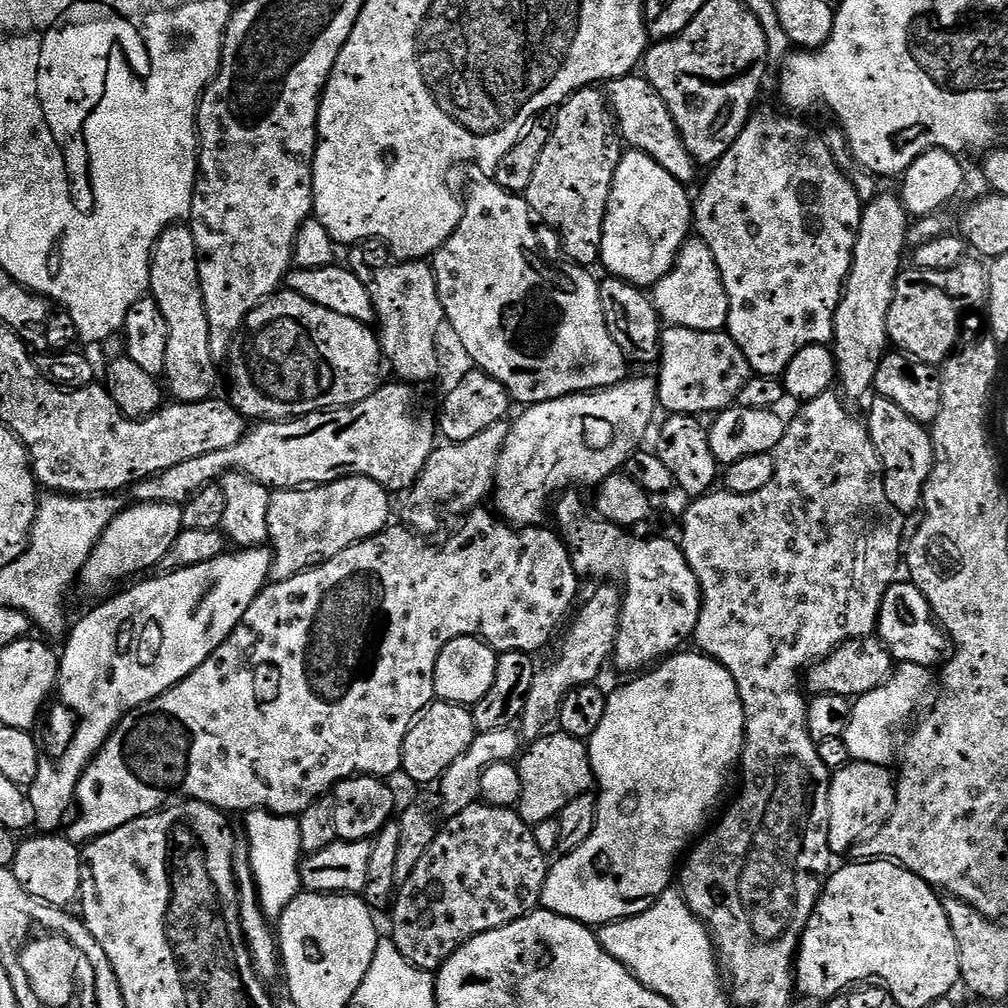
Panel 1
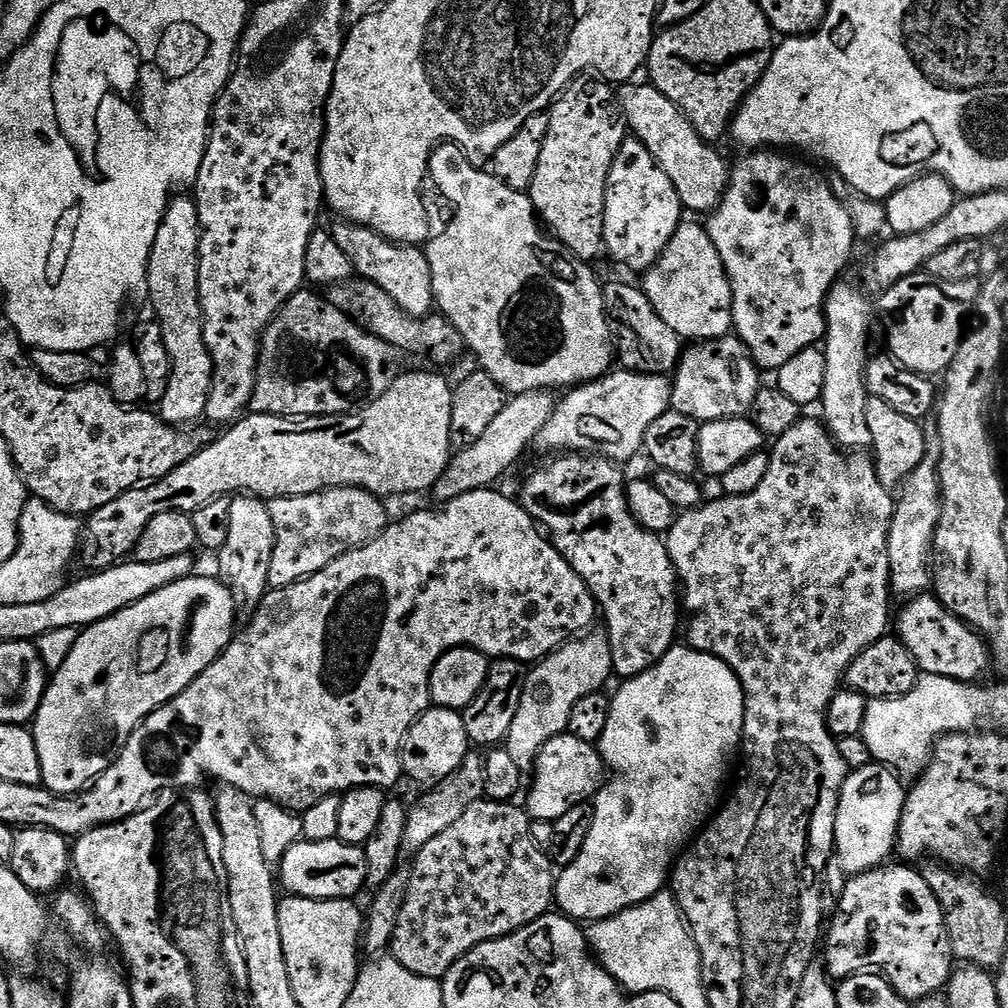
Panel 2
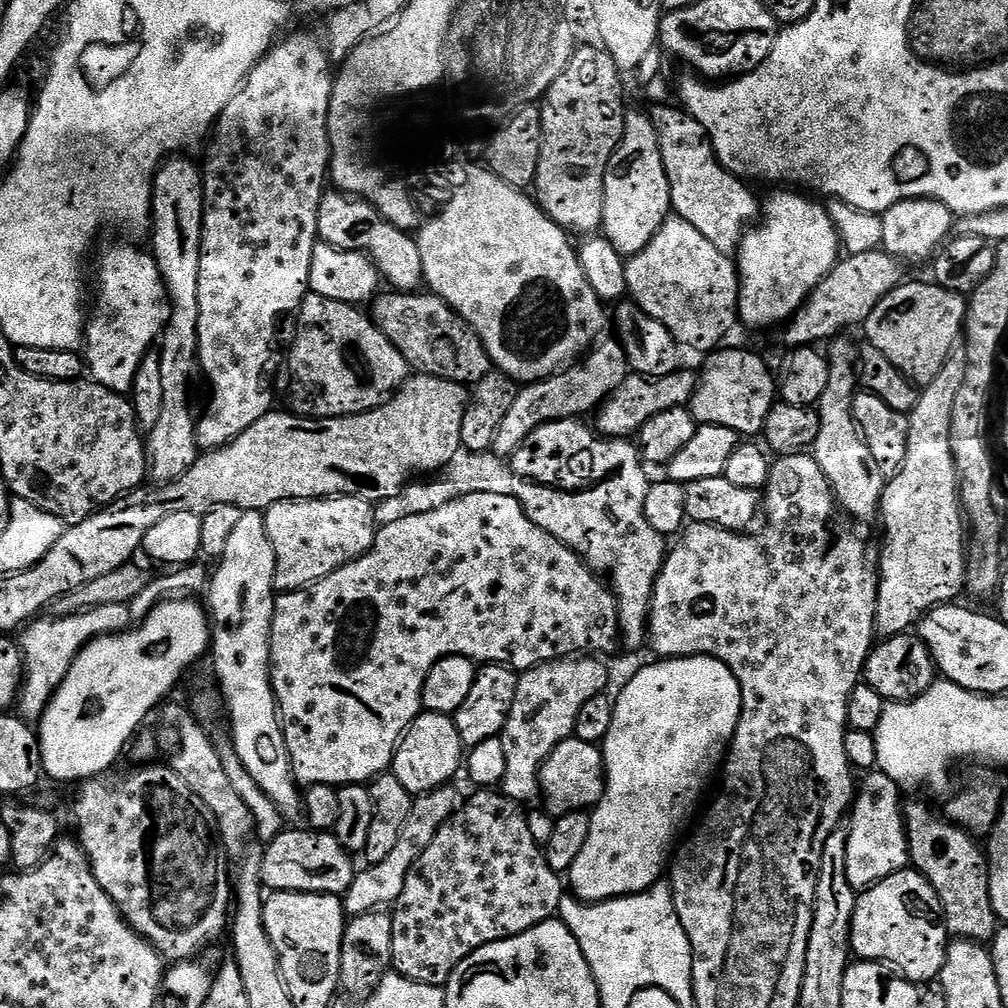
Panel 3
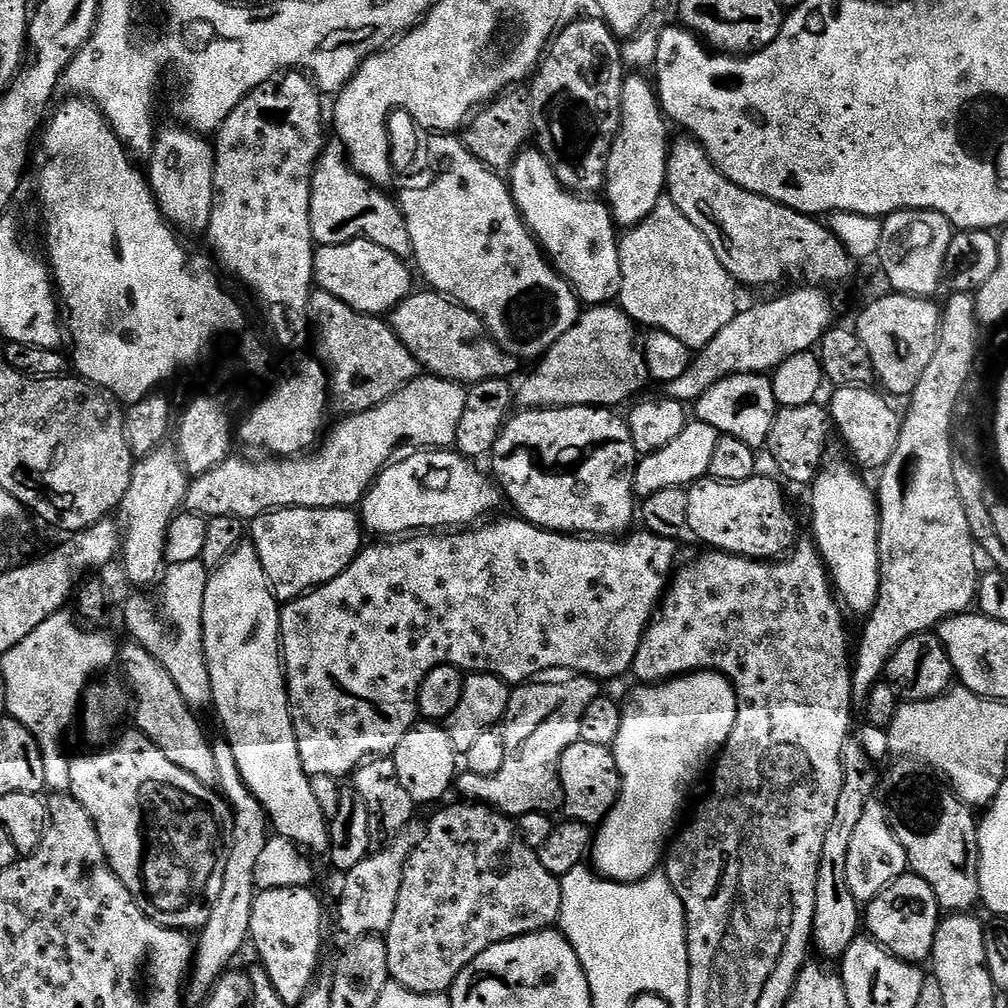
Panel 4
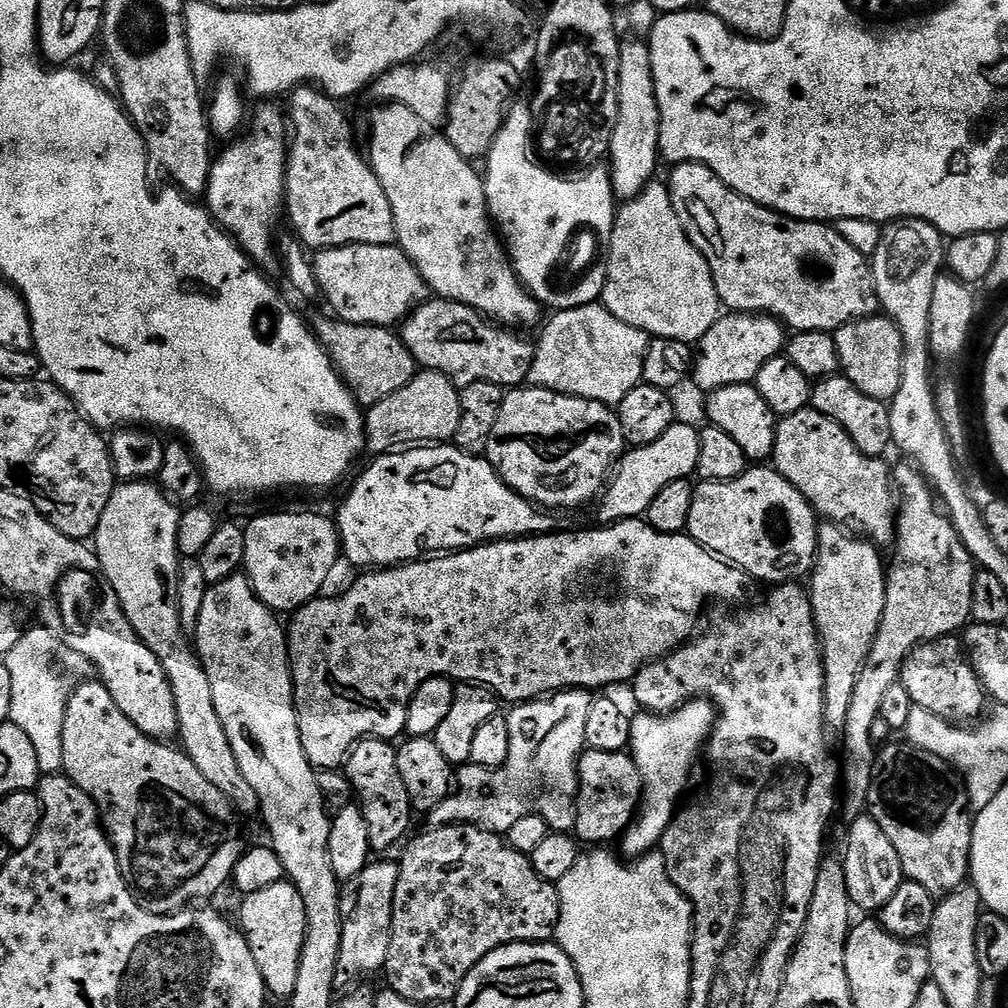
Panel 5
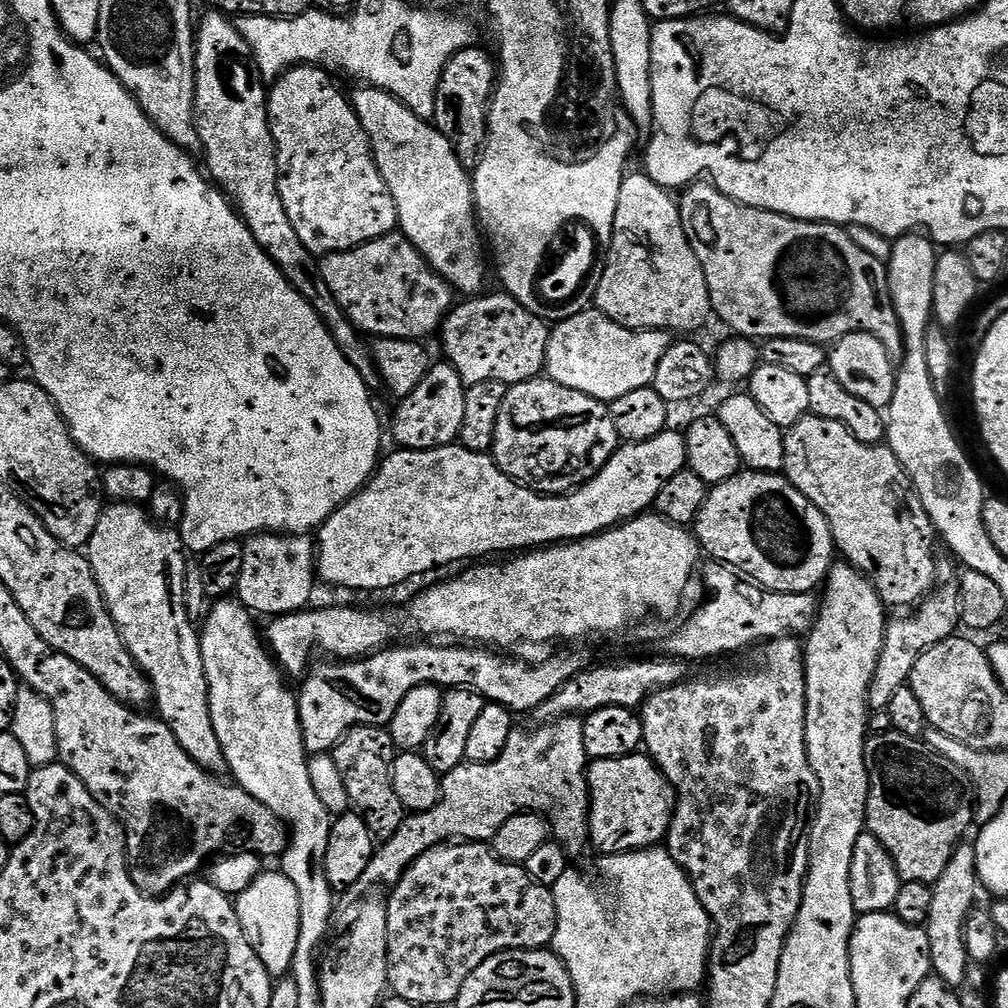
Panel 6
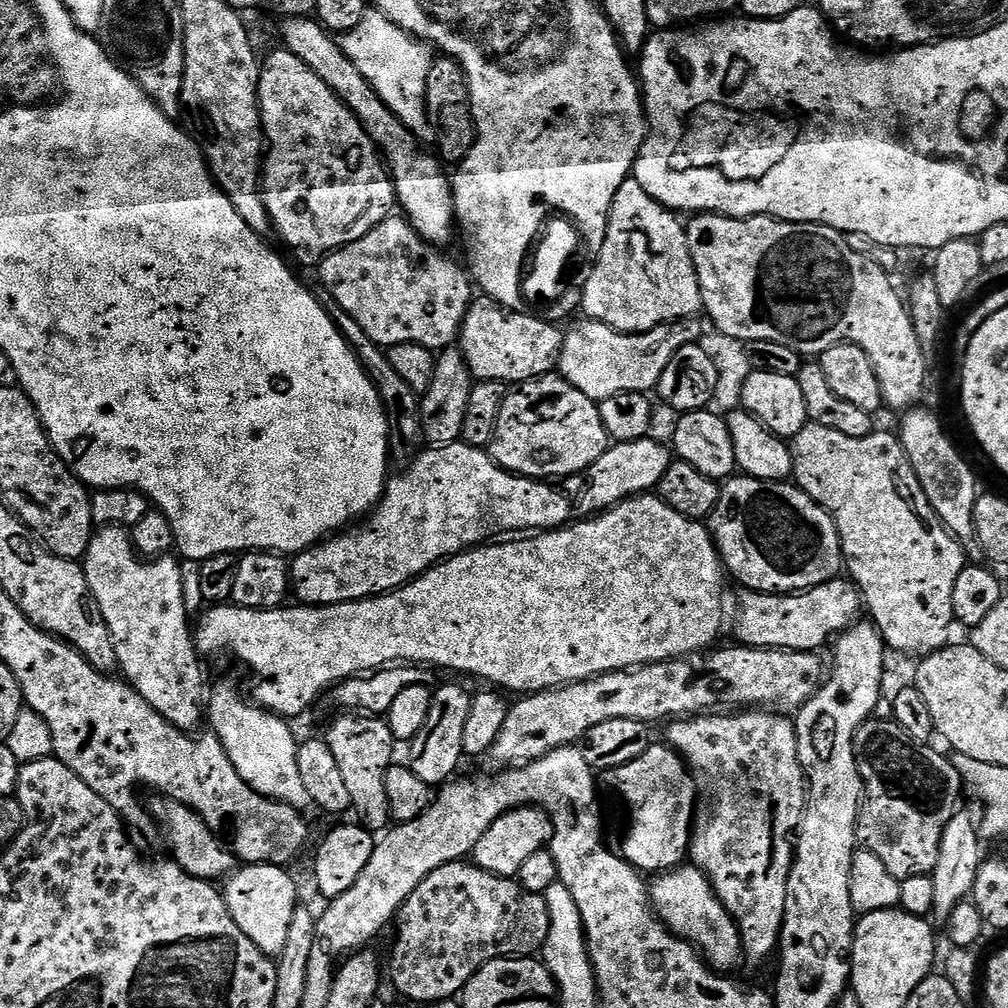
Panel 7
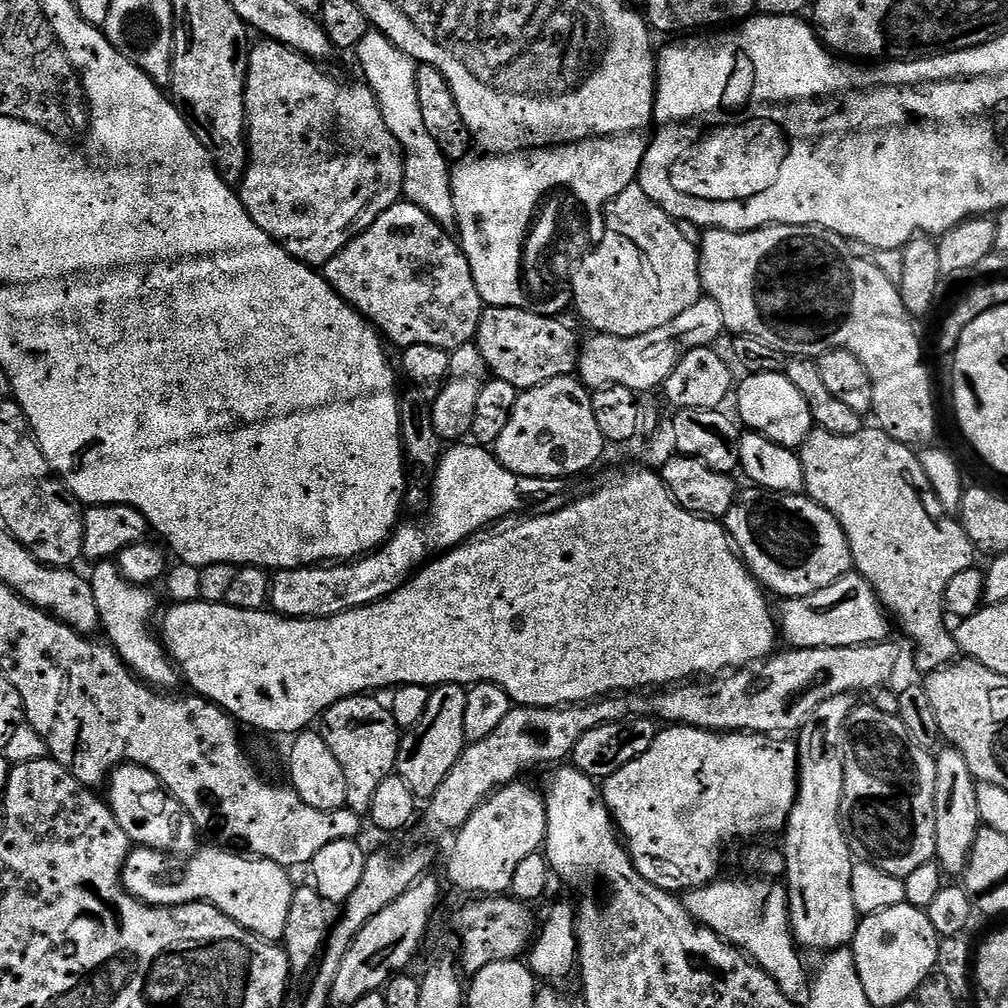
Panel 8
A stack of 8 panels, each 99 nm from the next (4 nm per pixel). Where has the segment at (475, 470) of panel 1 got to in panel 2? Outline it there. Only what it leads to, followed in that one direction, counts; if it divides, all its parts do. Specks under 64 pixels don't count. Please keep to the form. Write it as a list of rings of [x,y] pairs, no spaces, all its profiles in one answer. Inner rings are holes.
[[[551,391],[543,392],[521,392],[513,395],[507,401],[502,410],[502,414],[498,414],[498,418],[494,418],[492,425],[486,430],[486,434],[482,434],[482,438],[478,442],[474,442],[469,448],[460,448],[453,455],[452,460],[448,463],[448,469],[442,474],[442,478],[437,482],[434,489],[434,496],[440,499],[440,502],[447,502],[458,498],[462,494],[466,494],[470,490],[478,490],[479,488],[487,488],[495,485],[496,479],[503,472],[508,472],[515,466],[516,460],[520,460],[524,456],[524,451],[539,437],[542,426],[546,426],[546,422],[550,422],[552,412],[556,408],[558,400]]]

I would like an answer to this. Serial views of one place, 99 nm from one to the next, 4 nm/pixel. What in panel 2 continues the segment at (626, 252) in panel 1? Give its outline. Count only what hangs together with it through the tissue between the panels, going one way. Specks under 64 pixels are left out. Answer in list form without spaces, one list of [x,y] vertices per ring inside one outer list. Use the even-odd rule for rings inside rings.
[[[625,139],[624,145],[618,150],[610,166],[606,202],[604,246],[607,255],[612,255],[618,263],[628,268],[651,268],[682,223],[682,205],[674,182],[666,178],[660,164],[641,140]]]

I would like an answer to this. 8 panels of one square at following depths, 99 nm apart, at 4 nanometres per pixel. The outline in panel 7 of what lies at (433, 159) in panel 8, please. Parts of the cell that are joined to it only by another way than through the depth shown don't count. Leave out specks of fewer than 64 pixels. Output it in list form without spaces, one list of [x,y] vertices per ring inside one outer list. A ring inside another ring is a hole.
[[[375,10],[365,11],[362,22],[354,30],[343,33],[338,40],[340,49],[354,62],[354,66],[374,86],[378,98],[400,121],[420,138],[429,131],[426,110],[426,78],[430,78],[430,66],[434,52],[423,40],[417,40],[402,30],[390,18]]]

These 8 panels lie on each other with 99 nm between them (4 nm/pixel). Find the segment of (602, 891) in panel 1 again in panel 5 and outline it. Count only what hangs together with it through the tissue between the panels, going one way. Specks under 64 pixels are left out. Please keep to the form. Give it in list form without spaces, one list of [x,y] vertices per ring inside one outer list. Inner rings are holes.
[[[697,698],[667,714],[641,711],[639,715],[632,716],[630,755],[638,766],[642,791],[634,822],[629,824],[628,831],[622,837],[625,852],[623,855],[628,858],[644,856],[647,852],[659,849],[660,839],[666,834],[673,816],[678,811],[682,800],[680,795],[688,784],[692,763],[695,760],[697,763],[716,726],[718,709],[711,700]]]

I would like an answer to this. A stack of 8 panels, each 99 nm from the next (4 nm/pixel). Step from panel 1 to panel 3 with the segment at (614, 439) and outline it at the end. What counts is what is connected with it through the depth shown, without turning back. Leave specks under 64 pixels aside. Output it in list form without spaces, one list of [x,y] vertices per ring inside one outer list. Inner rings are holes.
[[[681,370],[663,376],[662,378],[649,378],[629,374],[618,387],[604,401],[599,409],[600,417],[597,418],[594,428],[597,433],[608,438],[632,438],[639,433],[641,426],[650,422],[654,414],[662,414],[671,408],[685,407],[691,401],[693,392],[698,383],[697,373]]]

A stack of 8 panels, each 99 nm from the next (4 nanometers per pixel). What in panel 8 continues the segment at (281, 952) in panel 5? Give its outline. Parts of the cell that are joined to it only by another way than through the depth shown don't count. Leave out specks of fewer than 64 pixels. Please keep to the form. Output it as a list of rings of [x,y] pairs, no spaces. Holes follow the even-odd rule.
[[[139,846],[133,847],[128,853],[128,861],[124,864],[124,889],[132,896],[135,896],[137,900],[143,902],[143,904],[150,904],[158,908],[173,908],[179,904],[194,904],[197,902],[207,902],[213,904],[222,914],[226,914],[236,924],[241,924],[243,928],[260,936],[262,939],[269,942],[280,942],[284,939],[284,931],[286,930],[286,917],[290,914],[290,898],[292,897],[292,889],[294,887],[294,881],[291,880],[289,869],[283,868],[281,864],[275,864],[269,860],[262,860],[259,858],[253,858],[248,854],[239,854],[235,856],[232,852],[219,852],[216,848],[204,848],[192,853],[187,858],[181,858],[179,856],[173,856],[170,852],[155,852],[153,848],[142,848]]]

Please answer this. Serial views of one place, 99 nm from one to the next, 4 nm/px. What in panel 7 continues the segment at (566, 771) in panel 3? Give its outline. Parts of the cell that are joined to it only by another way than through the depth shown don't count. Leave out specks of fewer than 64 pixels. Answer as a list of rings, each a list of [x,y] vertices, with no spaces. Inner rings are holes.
[[[649,743],[638,758],[602,776],[603,787],[605,784],[620,799],[620,808],[624,811],[622,855],[633,868],[644,874],[670,872],[689,859],[698,803],[698,785],[691,771],[671,747],[661,744]]]

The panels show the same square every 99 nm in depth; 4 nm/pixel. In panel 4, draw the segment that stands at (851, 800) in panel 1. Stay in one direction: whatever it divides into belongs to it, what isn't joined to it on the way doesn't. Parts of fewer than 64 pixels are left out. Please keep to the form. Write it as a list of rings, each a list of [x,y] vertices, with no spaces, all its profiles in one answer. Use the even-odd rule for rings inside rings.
[[[873,798],[866,802],[866,811],[854,830],[854,838],[850,838],[850,854],[846,854],[846,882],[850,882],[850,894],[858,901],[867,902],[908,871],[908,855],[892,832],[888,812],[879,799]]]

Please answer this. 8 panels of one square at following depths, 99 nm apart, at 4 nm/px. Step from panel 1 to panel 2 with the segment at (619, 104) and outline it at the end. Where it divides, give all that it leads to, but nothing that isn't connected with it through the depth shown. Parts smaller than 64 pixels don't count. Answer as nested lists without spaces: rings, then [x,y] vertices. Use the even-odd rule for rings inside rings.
[[[650,82],[636,83],[629,83],[625,87],[629,88],[625,92],[621,91],[618,96],[631,135],[648,147],[666,178],[674,182],[680,203],[687,211],[689,208],[692,212],[704,212],[703,214],[715,212],[728,188],[729,161],[724,161],[712,149],[715,147],[701,138],[686,114],[682,114],[682,110],[678,110],[678,106],[674,106],[674,102],[670,102],[662,90]]]

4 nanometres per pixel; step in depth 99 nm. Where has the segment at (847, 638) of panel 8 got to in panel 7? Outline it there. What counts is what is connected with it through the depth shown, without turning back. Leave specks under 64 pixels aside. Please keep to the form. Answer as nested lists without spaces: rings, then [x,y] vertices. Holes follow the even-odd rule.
[[[837,578],[828,584],[795,594],[761,594],[747,590],[741,593],[740,605],[736,608],[736,636],[740,639],[737,641],[746,648],[789,648],[792,652],[816,652],[824,643],[827,645],[857,623],[859,616],[856,615],[862,612],[860,592],[847,578]]]

